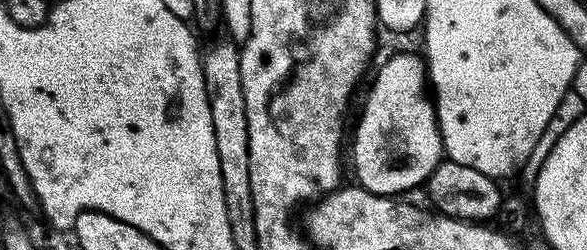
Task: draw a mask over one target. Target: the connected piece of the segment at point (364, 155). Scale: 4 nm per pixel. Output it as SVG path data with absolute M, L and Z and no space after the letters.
M408 52L392 56L377 70L376 77L372 80L372 89L364 100L360 121L356 124L356 141L352 144L352 164L356 167L355 183L379 196L396 198L408 194L404 192L419 184L421 187L444 156L440 123L436 120L436 105L426 79L426 64L419 55L416 56L411 56Z

